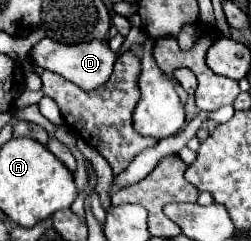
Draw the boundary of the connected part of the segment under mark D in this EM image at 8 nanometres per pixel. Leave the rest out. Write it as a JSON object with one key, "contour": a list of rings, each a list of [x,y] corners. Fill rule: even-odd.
{"contour":[[[44,37],[30,49],[30,61],[42,69],[62,75],[64,79],[72,81],[74,85],[82,87],[84,91],[92,91],[92,89],[100,87],[102,83],[106,83],[108,77],[112,75],[116,53],[110,51],[110,47],[98,39],[88,41],[88,43],[78,43],[78,45],[64,45],[64,43]]]}

